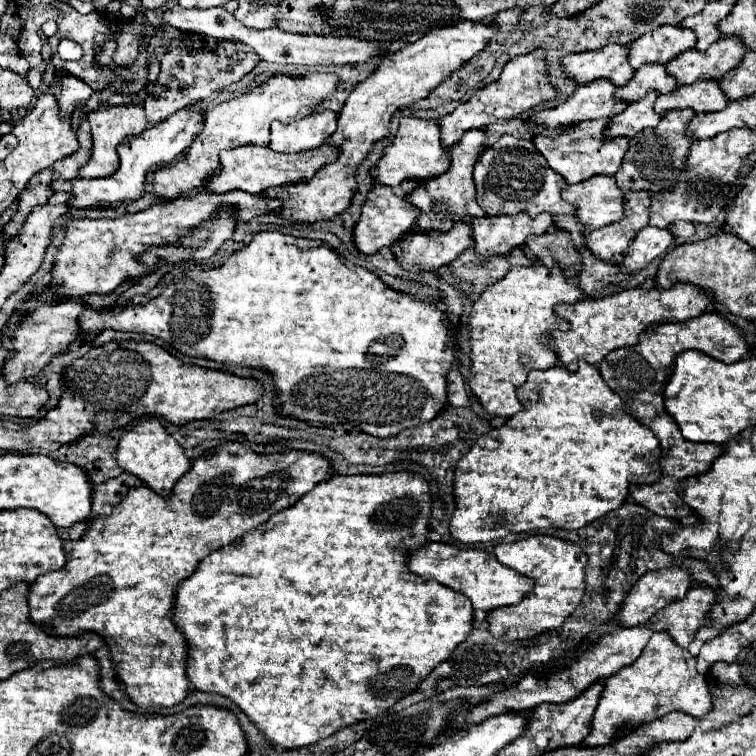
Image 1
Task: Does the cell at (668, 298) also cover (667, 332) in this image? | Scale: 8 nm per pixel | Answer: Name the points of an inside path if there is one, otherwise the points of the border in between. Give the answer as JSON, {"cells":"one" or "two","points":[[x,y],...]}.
{"cells":"two","points":[[597,366],[610,351],[636,344],[639,336],[648,327],[662,323],[687,321],[710,310]]}

